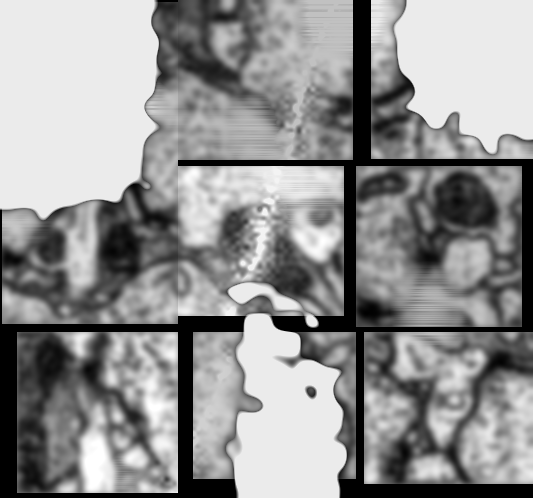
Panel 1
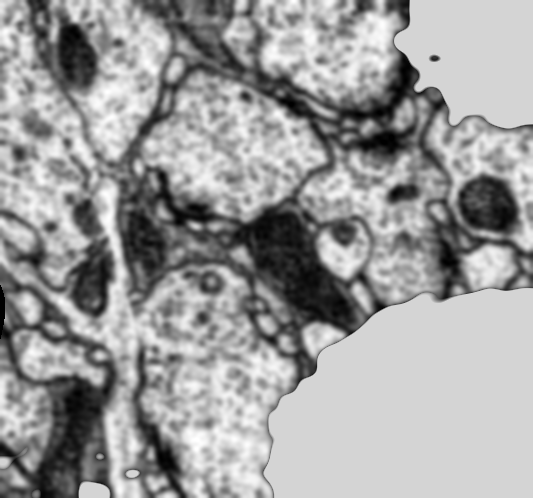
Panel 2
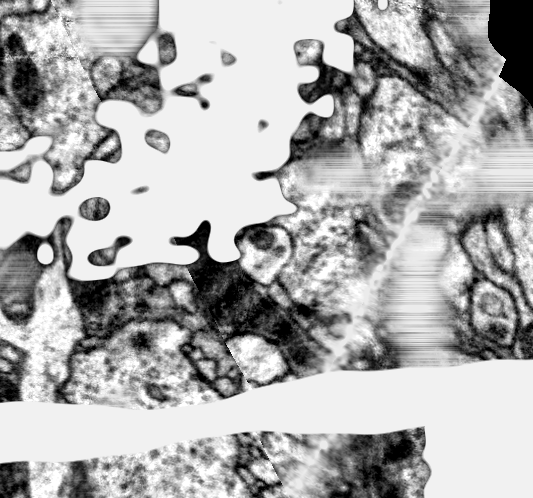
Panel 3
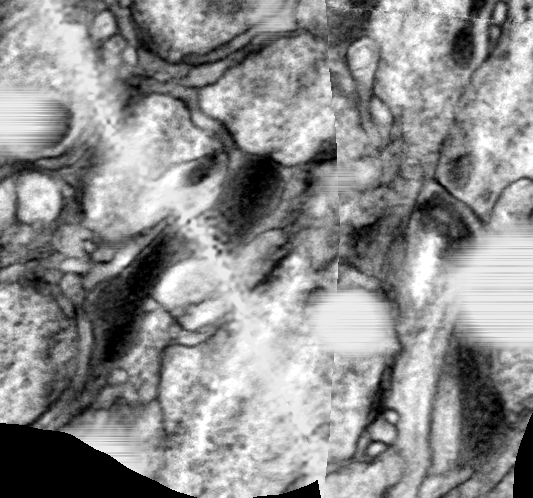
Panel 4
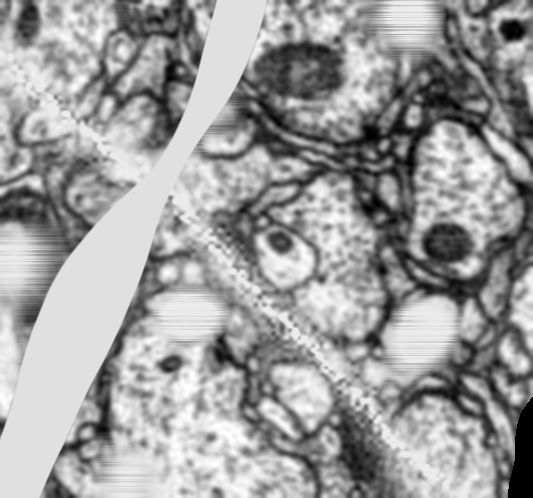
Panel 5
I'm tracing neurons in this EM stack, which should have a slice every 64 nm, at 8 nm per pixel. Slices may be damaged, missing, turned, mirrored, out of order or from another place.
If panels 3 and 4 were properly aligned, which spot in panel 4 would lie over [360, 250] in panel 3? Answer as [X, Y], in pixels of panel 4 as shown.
[90, 168]

